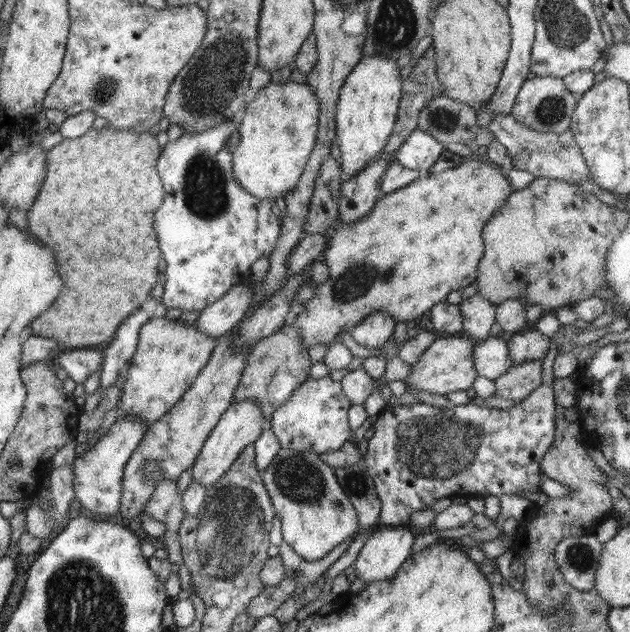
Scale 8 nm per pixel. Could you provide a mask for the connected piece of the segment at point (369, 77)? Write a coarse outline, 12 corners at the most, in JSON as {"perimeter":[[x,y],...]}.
{"perimeter":[[362,56],[340,88],[345,179],[390,139],[402,96],[395,59]]}

